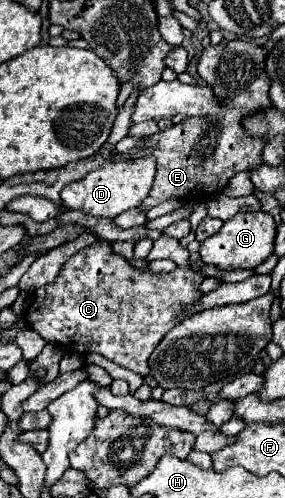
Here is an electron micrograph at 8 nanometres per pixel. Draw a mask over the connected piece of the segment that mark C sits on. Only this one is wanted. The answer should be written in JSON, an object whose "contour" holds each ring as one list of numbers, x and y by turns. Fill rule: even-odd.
{"contour":[[99,240,93,246,87,246,79,250,75,256,71,256,59,276,55,278,53,284,47,288,39,288,33,292,33,300,27,308,25,320,29,326,33,324,33,330,45,340,45,342,55,342,61,346,67,346,71,352,77,354,89,354,97,352,105,356,107,360,129,368,141,376,149,372,147,358,159,344,159,340,179,322,189,318,195,308,195,304,201,300,199,286,203,282,203,274,193,272,189,268,175,268,173,272,163,274,153,274,149,268,139,270,133,268,123,256,115,256,109,248,111,244,105,240]]}

